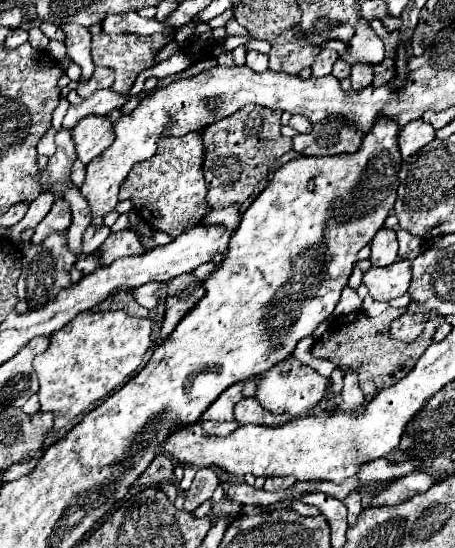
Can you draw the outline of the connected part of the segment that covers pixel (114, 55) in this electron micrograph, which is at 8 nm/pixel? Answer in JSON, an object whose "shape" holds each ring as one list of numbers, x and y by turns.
{"shape":[[100,33,100,35,92,37,92,59,94,59,94,65,104,65,104,67,114,69,114,73,116,73,116,83,114,83,116,91,122,93,122,95,128,95,136,77,144,69,150,69,150,67,156,65,156,55,172,39,174,39,174,35,164,35,164,33,154,33,154,35,146,35,146,37,144,35,116,35,116,37,110,37,106,33]]}

